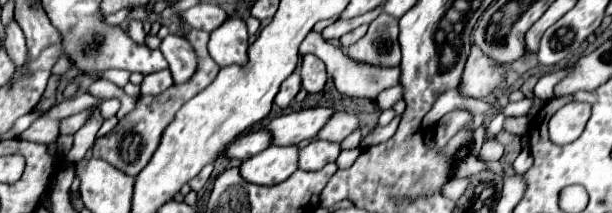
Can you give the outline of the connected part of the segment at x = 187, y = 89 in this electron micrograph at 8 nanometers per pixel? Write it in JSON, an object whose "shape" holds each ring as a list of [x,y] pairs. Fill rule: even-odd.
{"shape":[[[180,21],[180,29],[182,29],[182,37],[188,39],[188,43],[192,45],[194,53],[196,53],[196,59],[198,59],[198,67],[194,71],[194,75],[182,83],[182,85],[172,85],[168,87],[164,93],[160,95],[140,95],[138,101],[136,101],[136,107],[118,121],[118,125],[112,129],[112,133],[108,133],[106,137],[100,137],[96,139],[94,143],[94,149],[92,149],[92,155],[94,157],[102,157],[104,161],[108,161],[112,167],[136,177],[146,165],[148,161],[152,159],[154,151],[158,149],[160,145],[160,139],[162,139],[162,133],[166,129],[166,125],[172,123],[178,107],[182,107],[182,103],[186,103],[186,99],[194,97],[198,91],[202,91],[210,81],[214,81],[214,75],[218,73],[220,67],[214,67],[212,59],[208,57],[208,51],[206,51],[206,43],[208,43],[208,33],[206,31],[198,31],[190,25],[186,25],[184,21]]]}

